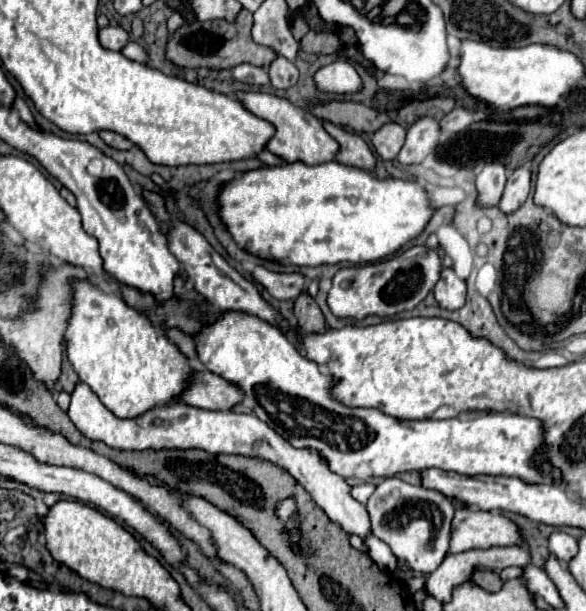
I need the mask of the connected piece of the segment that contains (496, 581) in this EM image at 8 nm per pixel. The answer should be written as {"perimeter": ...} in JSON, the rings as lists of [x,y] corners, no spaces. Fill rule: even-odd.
{"perimeter":[[[477,570],[473,574],[473,580],[481,586],[487,588],[487,592],[497,592],[503,586],[503,580],[499,578],[499,574],[491,572],[491,570]]]}

